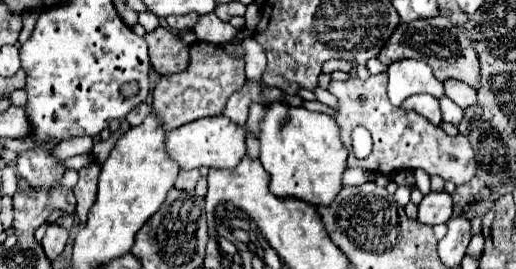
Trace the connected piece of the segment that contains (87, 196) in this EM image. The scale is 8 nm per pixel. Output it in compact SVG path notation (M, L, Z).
M93 161L91 165L79 169L79 183L73 187L73 193L75 193L75 197L77 197L77 209L75 209L75 215L79 217L81 225L85 225L87 213L89 213L91 205L95 203L99 171L101 171L101 165L99 165L97 161Z

